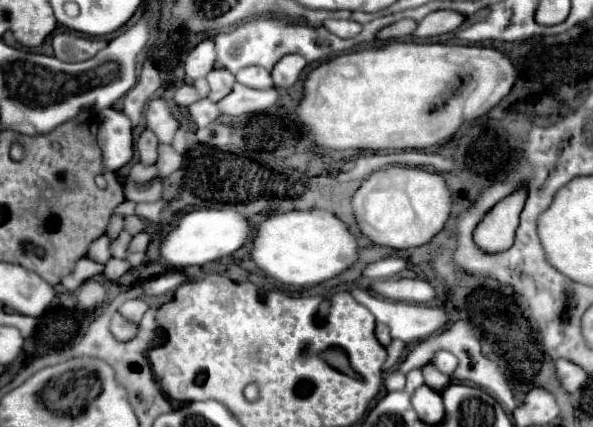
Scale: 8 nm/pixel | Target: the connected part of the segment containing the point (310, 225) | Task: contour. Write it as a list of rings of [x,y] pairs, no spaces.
[[[322,209],[286,211],[272,215],[260,223],[250,257],[268,277],[276,281],[310,287],[348,269],[356,261],[356,249],[358,245],[352,233],[332,213]]]

